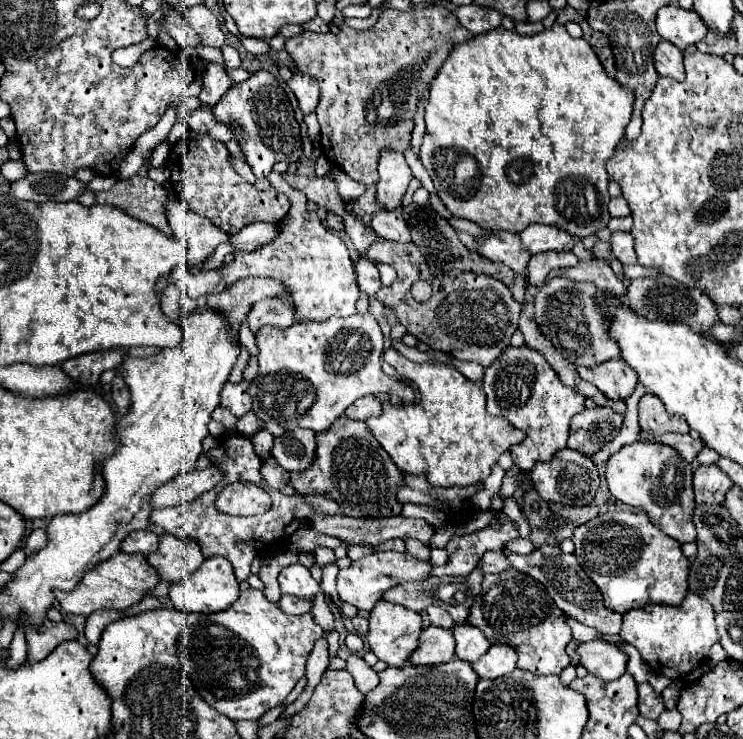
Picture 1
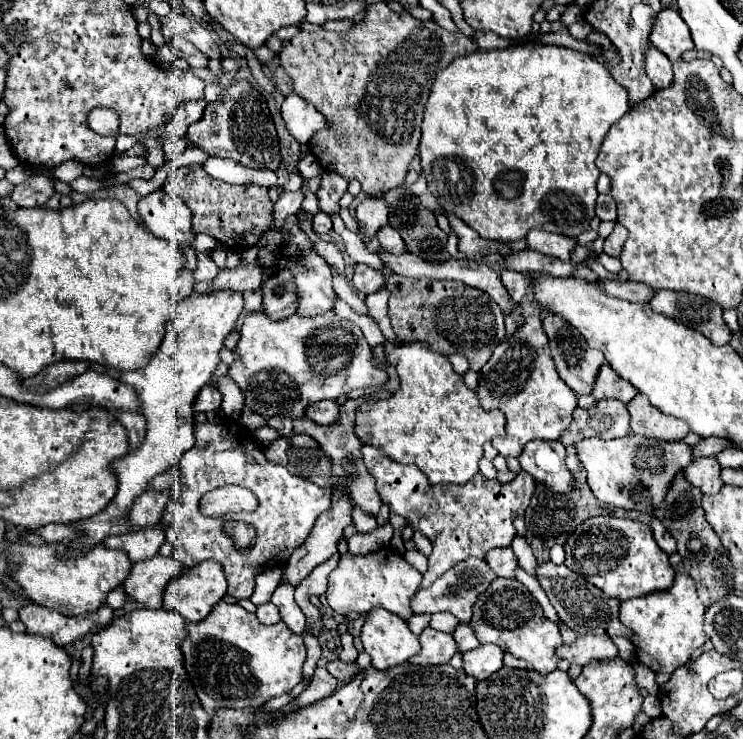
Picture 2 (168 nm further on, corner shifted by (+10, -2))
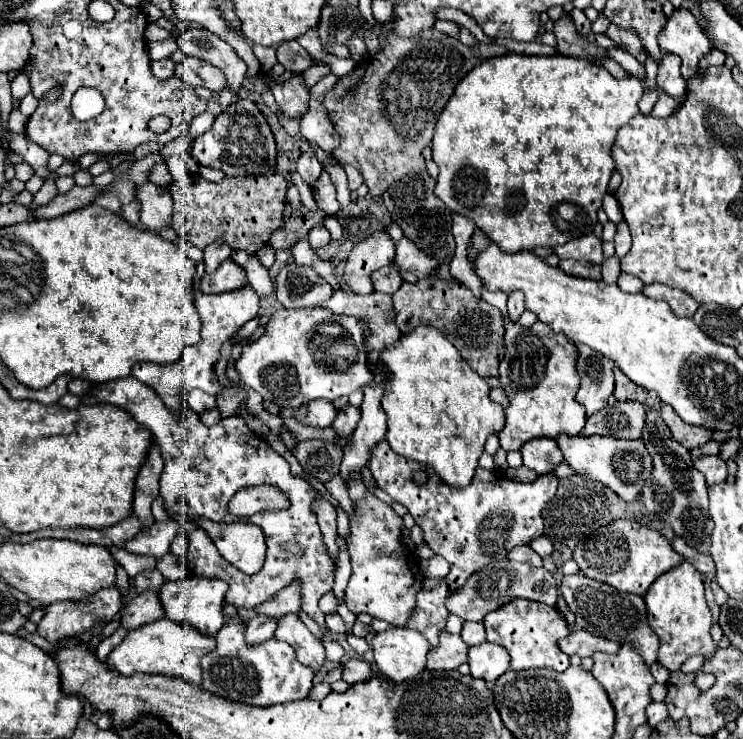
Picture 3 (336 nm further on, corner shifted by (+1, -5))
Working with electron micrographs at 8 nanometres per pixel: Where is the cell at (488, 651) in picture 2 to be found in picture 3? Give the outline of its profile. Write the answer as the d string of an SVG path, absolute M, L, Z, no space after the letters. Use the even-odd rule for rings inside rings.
M485 641L477 647L469 647L467 663L471 667L473 677L493 683L501 673L509 669L509 653L501 645Z

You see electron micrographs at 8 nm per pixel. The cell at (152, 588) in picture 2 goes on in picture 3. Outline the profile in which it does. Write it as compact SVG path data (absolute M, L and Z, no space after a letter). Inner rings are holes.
M147 589L147 591L139 593L133 601L127 603L127 607L121 613L121 625L125 629L135 629L139 625L157 621L163 615L165 613L163 613L157 589Z

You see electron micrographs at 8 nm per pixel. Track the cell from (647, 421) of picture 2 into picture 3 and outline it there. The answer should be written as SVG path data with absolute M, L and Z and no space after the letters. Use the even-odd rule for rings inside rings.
M659 403L661 405L661 415L663 415L663 421L669 425L671 429L671 435L675 437L675 441L683 443L687 449L695 449L695 447L701 447L709 441L711 437L711 431L705 429L705 427L697 427L697 425L687 425L683 423L677 413L673 411L671 405L667 403Z

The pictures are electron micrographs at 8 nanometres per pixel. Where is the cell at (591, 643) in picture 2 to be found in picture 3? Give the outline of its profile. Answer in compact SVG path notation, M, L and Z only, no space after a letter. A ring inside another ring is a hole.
M577 629L575 633L569 633L569 637L565 637L565 639L559 641L559 649L563 653L567 653L569 657L573 657L573 655L591 657L597 651L617 653L619 651L619 645L615 645L613 641L607 641L603 637L597 637L593 633L587 633L587 631Z

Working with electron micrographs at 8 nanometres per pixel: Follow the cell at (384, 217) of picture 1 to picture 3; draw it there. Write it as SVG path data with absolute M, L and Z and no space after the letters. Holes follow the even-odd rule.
M401 237L397 243L397 255L395 263L411 273L415 273L419 279L433 273L433 269L439 265L435 259L427 257L421 249L415 247L413 241L407 241L407 237Z

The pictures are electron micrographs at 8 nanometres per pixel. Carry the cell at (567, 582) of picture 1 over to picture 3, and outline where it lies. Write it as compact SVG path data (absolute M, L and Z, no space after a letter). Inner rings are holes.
M573 573L565 575L561 585L559 585L561 597L565 599L569 611L575 613L577 617L577 627L583 631L589 631L593 635L605 637L609 641L615 641L619 645L629 643L647 663L647 667L653 665L657 659L657 649L659 649L659 639L647 625L647 611L643 597L633 595L633 593L623 593L617 591L605 583L599 583L595 579L585 577L583 573Z

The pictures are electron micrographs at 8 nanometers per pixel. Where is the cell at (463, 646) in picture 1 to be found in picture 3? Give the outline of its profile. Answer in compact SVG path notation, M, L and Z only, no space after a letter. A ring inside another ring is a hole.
M465 623L463 625L463 631L461 631L461 637L467 645L481 645L485 641L485 629L483 629L483 623Z

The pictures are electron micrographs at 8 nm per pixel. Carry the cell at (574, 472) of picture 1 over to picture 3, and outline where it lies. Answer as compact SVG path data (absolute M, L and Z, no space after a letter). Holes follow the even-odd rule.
M547 437L531 439L531 441L523 443L521 455L523 455L523 465L533 469L537 475L553 473L553 469L559 463L563 463L563 455L559 453L557 441L551 441Z

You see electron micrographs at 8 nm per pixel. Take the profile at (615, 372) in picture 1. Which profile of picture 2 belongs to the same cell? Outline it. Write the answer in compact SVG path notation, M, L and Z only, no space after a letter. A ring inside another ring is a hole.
M602 366L600 374L598 374L598 382L594 386L592 396L596 400L602 398L618 398L620 402L630 402L634 396L638 394L638 390L634 386L630 386L626 380L618 378L618 374L614 374L614 370L610 366Z

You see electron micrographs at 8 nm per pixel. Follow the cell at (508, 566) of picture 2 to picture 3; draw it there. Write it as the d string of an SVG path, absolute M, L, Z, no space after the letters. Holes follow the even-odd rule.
M521 545L511 549L511 553L507 553L507 559L511 561L521 561L521 563L529 563L535 567L541 567L541 557L529 547L529 545Z

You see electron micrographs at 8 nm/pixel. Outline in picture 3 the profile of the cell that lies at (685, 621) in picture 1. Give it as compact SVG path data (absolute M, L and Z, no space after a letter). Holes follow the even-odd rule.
M683 561L679 567L661 575L647 591L645 605L649 615L647 623L661 641L657 661L663 667L667 667L669 671L677 671L693 655L703 655L705 659L709 659L715 653L717 645L711 641L709 635L713 617L705 599L701 573L691 563Z

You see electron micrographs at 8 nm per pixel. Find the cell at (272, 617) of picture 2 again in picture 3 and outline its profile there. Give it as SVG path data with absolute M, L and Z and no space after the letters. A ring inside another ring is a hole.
M253 617L249 623L247 623L247 631L245 631L245 637L247 637L247 643L261 643L261 641L267 641L275 635L275 625L277 621L267 621L267 617Z

